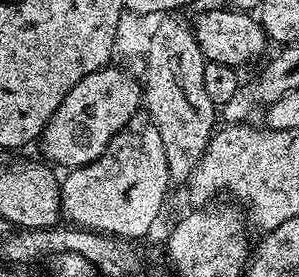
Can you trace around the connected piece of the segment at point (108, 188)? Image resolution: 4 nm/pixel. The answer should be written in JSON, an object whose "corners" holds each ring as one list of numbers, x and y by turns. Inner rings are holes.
{"corners":[[143,110,137,111,129,123,108,142,100,157,80,168,70,169,65,176,61,180,61,208,64,217,76,227,126,240,136,240,148,232,165,204,172,183,158,127]]}

